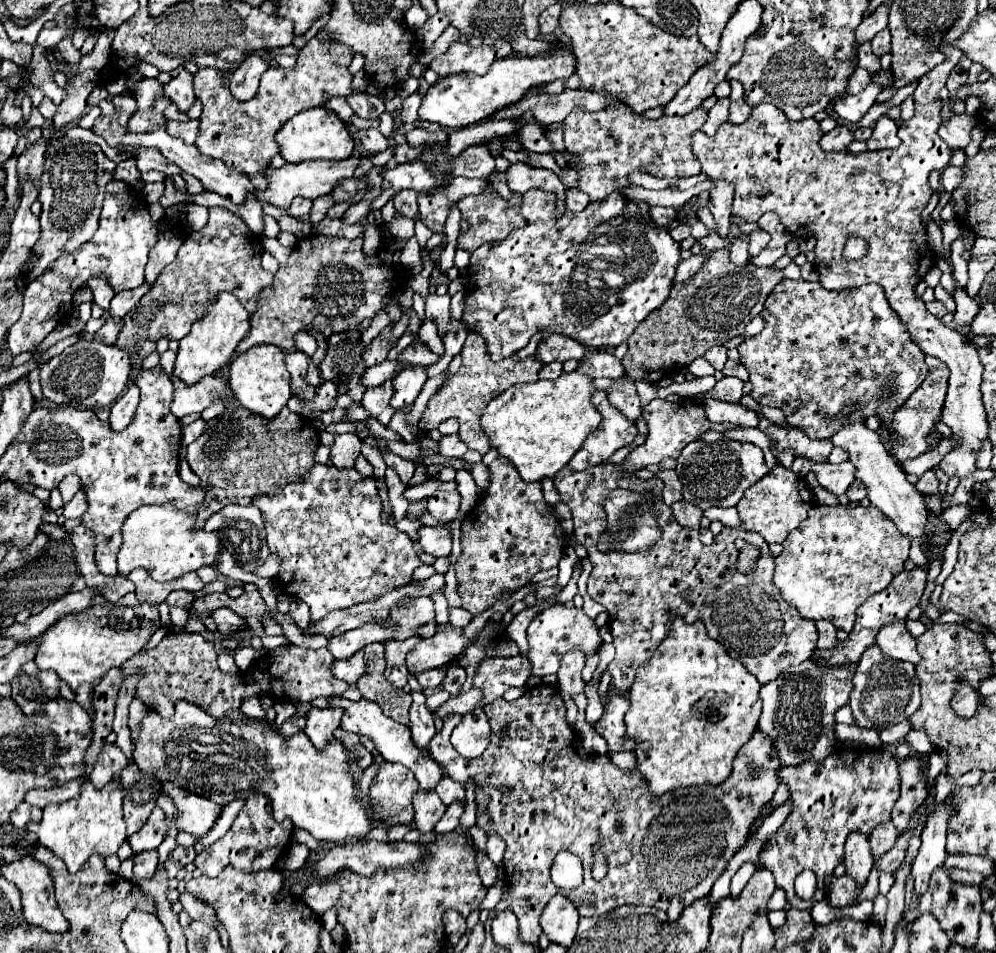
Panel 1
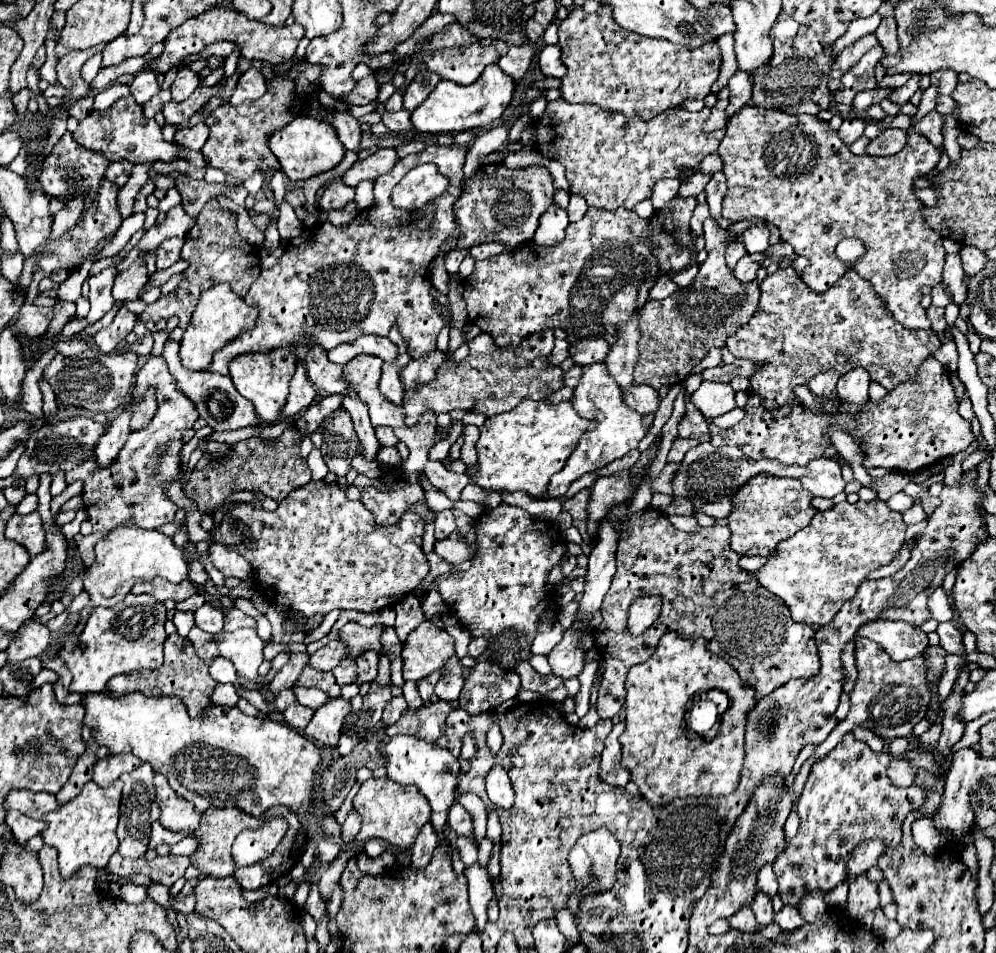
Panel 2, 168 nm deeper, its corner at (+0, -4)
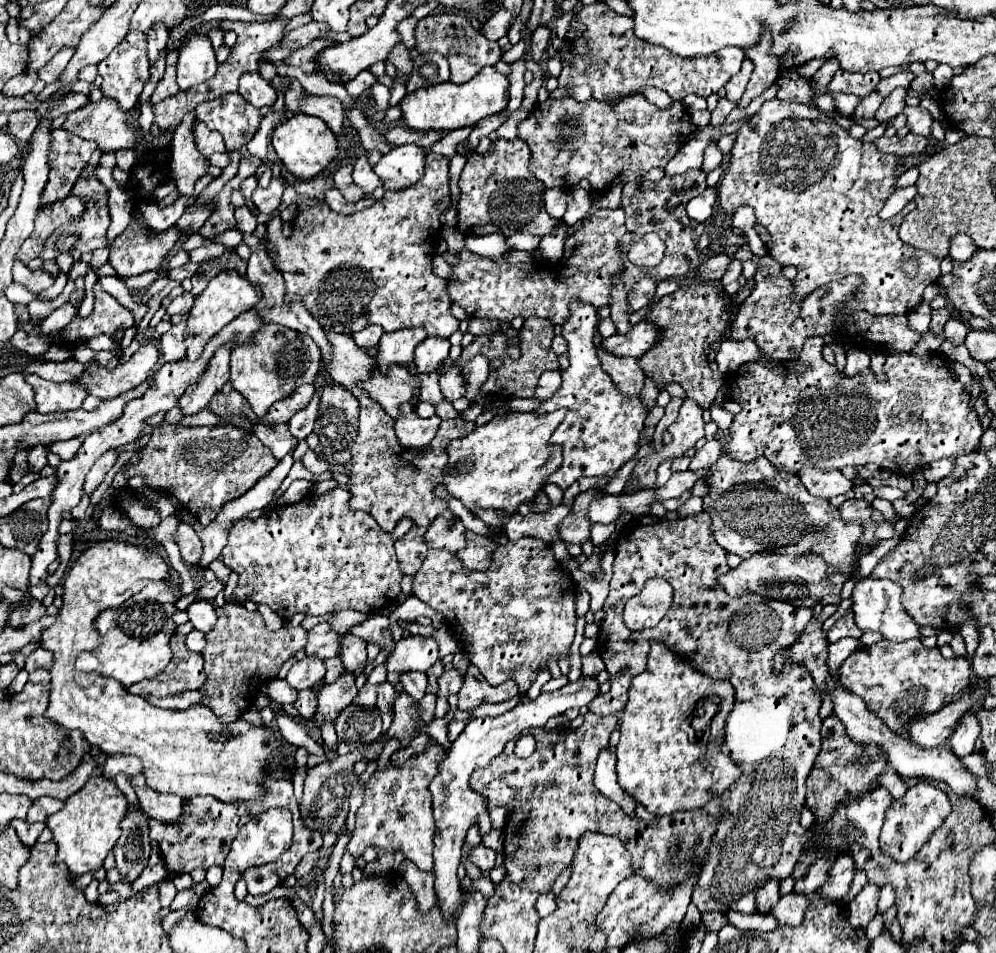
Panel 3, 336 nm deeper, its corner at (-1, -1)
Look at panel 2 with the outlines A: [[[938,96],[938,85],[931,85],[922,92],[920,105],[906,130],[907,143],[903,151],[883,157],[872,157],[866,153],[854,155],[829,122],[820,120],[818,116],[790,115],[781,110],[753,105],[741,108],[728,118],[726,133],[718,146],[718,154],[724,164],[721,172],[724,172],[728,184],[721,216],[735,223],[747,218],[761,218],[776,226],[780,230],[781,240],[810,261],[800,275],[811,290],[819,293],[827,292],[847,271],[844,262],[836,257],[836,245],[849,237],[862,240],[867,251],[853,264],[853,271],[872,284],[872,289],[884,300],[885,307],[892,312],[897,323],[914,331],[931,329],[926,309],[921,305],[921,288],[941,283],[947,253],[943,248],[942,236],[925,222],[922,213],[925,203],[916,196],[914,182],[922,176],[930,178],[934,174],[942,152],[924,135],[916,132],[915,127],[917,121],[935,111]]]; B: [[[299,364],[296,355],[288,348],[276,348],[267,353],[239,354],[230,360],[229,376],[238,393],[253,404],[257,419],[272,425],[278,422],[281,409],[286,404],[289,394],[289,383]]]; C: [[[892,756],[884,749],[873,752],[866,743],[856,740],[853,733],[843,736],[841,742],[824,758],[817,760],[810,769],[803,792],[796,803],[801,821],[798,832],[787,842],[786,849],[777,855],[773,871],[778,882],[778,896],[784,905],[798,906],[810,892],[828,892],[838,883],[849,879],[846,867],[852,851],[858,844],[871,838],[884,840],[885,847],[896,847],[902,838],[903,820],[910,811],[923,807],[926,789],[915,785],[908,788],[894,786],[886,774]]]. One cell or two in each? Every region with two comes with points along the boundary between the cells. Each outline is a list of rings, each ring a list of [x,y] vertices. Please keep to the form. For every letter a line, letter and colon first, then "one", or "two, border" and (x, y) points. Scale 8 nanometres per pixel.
A: one
B: one
C: one

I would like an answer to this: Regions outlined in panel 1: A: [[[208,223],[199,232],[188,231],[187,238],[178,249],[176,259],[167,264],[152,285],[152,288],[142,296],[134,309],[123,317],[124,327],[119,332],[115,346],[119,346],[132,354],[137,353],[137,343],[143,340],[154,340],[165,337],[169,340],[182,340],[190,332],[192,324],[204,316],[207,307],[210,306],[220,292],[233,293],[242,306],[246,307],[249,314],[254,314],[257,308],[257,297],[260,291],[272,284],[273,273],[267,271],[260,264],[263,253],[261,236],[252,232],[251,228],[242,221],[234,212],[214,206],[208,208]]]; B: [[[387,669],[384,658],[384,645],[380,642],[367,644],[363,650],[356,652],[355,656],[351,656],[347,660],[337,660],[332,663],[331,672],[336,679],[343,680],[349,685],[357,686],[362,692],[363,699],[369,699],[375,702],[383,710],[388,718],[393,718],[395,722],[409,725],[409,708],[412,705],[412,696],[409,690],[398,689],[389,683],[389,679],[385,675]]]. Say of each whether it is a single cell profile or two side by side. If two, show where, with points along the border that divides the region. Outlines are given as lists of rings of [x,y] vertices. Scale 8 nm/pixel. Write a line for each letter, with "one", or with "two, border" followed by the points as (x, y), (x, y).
A: one
B: two, border (363, 650), (365, 671), (355, 681), (355, 684)

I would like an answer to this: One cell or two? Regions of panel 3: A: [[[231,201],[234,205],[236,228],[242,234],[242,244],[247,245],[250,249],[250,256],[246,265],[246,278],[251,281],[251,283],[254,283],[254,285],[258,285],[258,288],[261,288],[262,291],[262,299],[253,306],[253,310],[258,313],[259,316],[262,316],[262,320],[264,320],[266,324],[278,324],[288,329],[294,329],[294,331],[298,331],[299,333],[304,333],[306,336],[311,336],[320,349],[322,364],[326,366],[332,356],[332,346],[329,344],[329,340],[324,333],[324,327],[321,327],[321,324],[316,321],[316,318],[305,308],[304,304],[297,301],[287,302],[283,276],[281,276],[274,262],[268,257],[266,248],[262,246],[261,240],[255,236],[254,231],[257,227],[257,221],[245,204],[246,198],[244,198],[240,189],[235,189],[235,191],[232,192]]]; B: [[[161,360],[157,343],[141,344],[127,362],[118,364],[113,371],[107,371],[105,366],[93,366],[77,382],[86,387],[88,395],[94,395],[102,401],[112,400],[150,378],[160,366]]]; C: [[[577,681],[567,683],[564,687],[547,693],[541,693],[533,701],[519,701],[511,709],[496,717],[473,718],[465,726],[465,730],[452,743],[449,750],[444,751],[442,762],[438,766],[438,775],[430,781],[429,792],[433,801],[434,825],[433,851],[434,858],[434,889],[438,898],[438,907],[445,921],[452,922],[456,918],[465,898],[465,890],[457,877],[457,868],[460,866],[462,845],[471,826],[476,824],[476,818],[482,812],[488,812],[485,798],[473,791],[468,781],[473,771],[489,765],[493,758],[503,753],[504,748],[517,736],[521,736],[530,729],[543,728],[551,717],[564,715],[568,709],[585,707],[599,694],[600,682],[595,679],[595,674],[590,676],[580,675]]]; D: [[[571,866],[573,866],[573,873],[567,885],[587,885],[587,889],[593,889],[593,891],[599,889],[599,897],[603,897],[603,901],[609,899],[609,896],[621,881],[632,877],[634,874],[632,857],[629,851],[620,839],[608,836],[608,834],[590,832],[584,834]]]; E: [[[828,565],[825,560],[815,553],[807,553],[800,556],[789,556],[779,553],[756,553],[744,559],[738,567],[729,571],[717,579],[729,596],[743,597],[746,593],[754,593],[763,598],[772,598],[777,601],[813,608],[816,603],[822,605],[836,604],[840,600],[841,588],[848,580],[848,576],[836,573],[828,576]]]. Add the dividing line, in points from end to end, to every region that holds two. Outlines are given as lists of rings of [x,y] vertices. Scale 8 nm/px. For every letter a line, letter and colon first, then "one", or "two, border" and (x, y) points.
A: one
B: one
C: one
D: one
E: one

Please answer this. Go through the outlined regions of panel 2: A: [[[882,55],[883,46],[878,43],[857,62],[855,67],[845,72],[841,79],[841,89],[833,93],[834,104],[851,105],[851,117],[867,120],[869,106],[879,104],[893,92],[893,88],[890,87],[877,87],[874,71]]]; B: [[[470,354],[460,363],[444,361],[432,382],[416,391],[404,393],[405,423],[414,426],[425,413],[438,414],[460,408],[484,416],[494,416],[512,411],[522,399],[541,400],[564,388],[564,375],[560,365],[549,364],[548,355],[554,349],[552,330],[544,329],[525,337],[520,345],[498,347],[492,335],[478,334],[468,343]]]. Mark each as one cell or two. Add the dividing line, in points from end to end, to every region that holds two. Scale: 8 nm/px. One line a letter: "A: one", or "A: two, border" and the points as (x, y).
A: two, border (876, 88), (860, 91), (851, 101), (851, 105)
B: one

